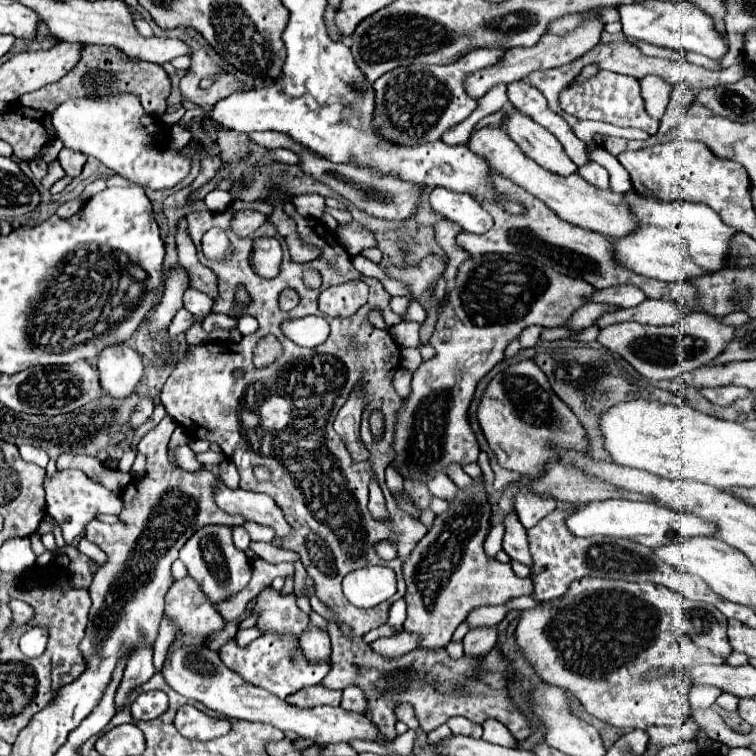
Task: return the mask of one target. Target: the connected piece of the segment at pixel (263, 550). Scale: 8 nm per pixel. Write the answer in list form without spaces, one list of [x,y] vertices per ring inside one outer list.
[[[251,543],[251,549],[265,561],[269,563],[281,563],[281,561],[291,561],[295,563],[299,559],[297,553],[293,551],[283,551],[283,549],[277,549],[275,545],[271,543]]]

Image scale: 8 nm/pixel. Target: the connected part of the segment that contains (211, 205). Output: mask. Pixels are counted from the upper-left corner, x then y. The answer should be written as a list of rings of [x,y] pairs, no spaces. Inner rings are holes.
[[[219,189],[211,191],[204,198],[207,209],[214,213],[228,209],[232,201],[233,198],[229,192]]]

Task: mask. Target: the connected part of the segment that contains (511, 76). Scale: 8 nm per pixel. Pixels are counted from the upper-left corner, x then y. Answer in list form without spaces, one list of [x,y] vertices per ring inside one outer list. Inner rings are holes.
[[[595,15],[593,19],[587,19],[583,21],[579,27],[575,27],[571,33],[565,33],[565,35],[557,35],[557,33],[545,33],[533,47],[515,47],[515,49],[507,49],[503,53],[503,57],[491,65],[491,67],[485,67],[473,75],[469,75],[465,81],[463,81],[463,87],[467,91],[469,97],[483,97],[493,85],[497,83],[513,83],[513,81],[521,81],[523,77],[527,77],[527,73],[533,73],[535,69],[553,69],[553,67],[559,67],[559,65],[567,65],[571,61],[575,61],[577,57],[581,57],[583,53],[587,53],[589,49],[593,49],[600,41],[601,33],[604,30],[604,24],[599,21],[599,17]]]

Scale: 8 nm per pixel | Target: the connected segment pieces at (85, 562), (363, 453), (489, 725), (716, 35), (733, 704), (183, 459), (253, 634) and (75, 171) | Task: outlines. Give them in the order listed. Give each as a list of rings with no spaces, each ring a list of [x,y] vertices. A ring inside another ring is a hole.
[[[63,547],[61,549],[69,559],[69,571],[71,571],[71,585],[73,587],[89,587],[93,573],[91,573],[91,559],[83,557],[75,547]]]
[[[357,439],[357,443],[351,443],[351,445],[347,443],[346,447],[354,461],[359,462],[369,459],[369,451],[367,451],[362,441],[359,441],[359,439]]]
[[[487,719],[483,723],[483,737],[481,739],[489,741],[489,743],[495,743],[495,745],[505,745],[507,748],[515,748],[517,745],[517,741],[509,733],[509,729],[495,719]]]
[[[643,1],[633,5],[619,5],[623,33],[629,41],[647,41],[657,47],[677,49],[681,53],[701,53],[709,59],[721,59],[729,47],[723,35],[715,29],[715,21],[703,9],[689,1]]]
[[[721,693],[717,697],[717,705],[725,711],[737,711],[737,703],[739,703],[739,697],[735,695],[729,695],[729,693]]]
[[[181,445],[181,447],[175,447],[173,449],[173,457],[175,457],[175,463],[179,467],[183,467],[185,471],[199,471],[203,465],[195,459],[195,453],[189,449],[189,445]]]
[[[253,627],[253,629],[241,629],[239,633],[237,633],[237,643],[239,645],[247,645],[247,643],[251,643],[253,639],[257,639],[259,635],[263,635],[257,627]]]
[[[61,149],[61,153],[59,153],[59,163],[69,177],[77,177],[81,173],[85,161],[87,161],[85,155],[75,155],[71,149]]]

